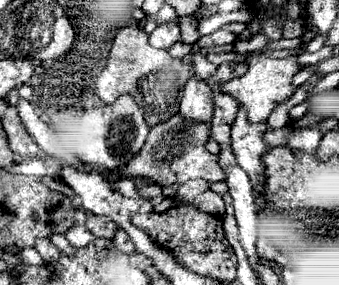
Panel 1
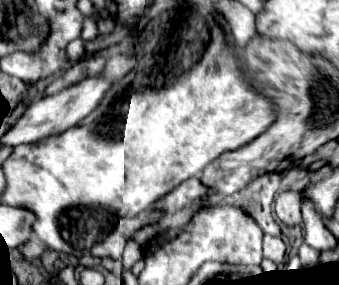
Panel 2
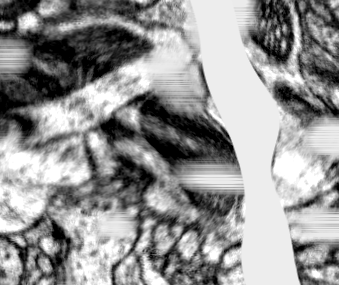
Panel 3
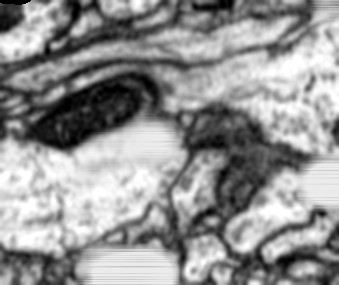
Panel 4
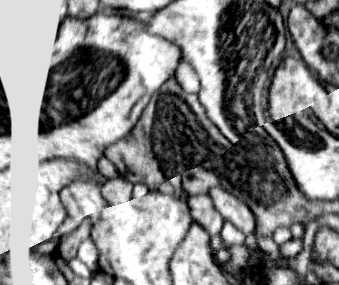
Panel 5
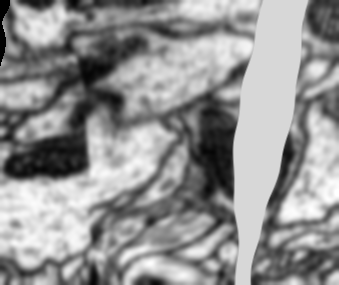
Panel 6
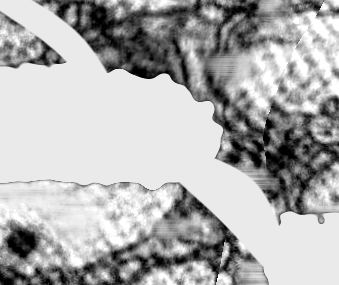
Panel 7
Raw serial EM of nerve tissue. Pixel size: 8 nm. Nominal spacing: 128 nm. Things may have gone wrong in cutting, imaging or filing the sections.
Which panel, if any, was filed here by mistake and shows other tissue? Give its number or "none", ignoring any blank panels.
1

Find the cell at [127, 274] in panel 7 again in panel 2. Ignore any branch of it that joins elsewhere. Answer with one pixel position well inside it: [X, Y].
[324, 108]

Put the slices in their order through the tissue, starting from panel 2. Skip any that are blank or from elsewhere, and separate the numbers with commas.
2, 7, 4, 6, 3, 5

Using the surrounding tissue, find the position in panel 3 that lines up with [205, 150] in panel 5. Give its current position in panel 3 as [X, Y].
[216, 147]

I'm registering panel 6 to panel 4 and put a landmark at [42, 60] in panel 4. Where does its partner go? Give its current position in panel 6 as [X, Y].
[65, 65]

